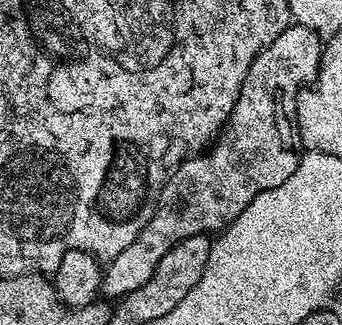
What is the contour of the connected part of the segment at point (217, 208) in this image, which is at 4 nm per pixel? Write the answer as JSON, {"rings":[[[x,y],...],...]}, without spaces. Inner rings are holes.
{"rings":[[[293,22],[284,32],[277,34],[271,44],[263,47],[257,58],[253,58],[253,66],[249,66],[249,74],[245,74],[245,82],[231,116],[219,135],[202,154],[192,154],[179,161],[161,190],[159,201],[155,203],[155,213],[149,218],[141,234],[137,234],[137,238],[133,238],[133,242],[129,242],[129,246],[125,246],[121,254],[106,261],[101,289],[104,297],[122,298],[133,290],[138,290],[140,286],[145,286],[153,270],[157,270],[157,262],[161,262],[161,258],[165,258],[165,254],[169,254],[169,250],[173,250],[177,242],[222,232],[235,221],[241,210],[245,210],[245,206],[249,206],[249,202],[253,202],[253,198],[257,198],[257,194],[273,190],[273,186],[281,186],[281,182],[285,182],[285,178],[289,178],[289,174],[297,170],[301,155],[299,124],[295,121],[297,98],[300,88],[315,83],[319,73],[319,59],[323,57],[323,46],[324,41],[316,29]]]}

